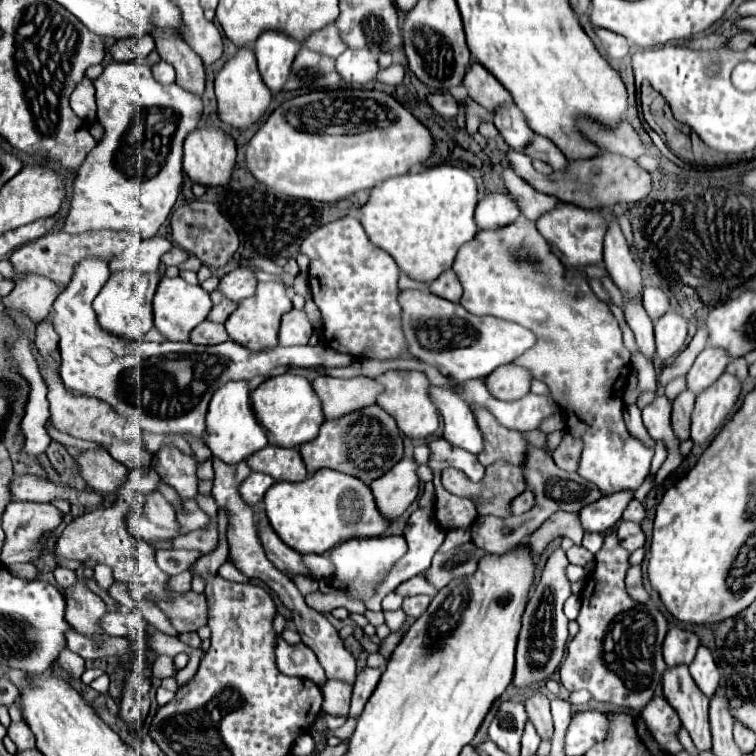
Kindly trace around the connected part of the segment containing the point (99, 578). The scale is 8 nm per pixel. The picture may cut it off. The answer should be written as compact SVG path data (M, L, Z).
M96 565L96 567L94 567L94 579L96 579L96 583L98 583L98 587L100 587L102 591L108 591L110 585L114 583L112 571L110 571L110 567L106 567L106 565Z

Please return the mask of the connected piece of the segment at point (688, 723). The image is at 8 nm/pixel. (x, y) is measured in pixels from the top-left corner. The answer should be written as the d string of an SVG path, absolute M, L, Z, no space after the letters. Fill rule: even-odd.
M672 667L664 673L664 697L680 715L682 725L688 729L698 753L712 749L712 735L708 723L708 703L698 691L694 679L688 673L688 667Z

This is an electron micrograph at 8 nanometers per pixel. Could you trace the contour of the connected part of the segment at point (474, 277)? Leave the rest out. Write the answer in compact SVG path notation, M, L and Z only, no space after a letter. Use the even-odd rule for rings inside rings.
M518 217L512 225L496 231L478 231L472 241L460 247L452 269L464 287L460 305L466 307L466 311L474 315L494 315L508 319L538 335L538 347L526 351L526 355L520 355L514 363L528 367L536 379L544 381L554 401L564 407L568 417L568 433L584 443L578 473L584 479L596 483L608 495L624 489L636 491L650 471L654 449L646 447L640 439L630 435L624 425L622 391L630 375L630 351L622 343L622 331L610 307L592 293L586 273L574 273L560 265L560 259L552 253L550 245L536 229L536 223L526 217Z

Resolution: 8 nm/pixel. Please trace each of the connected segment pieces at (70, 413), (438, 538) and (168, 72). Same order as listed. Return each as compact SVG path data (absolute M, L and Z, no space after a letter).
M44 319L42 323L38 323L36 327L36 347L40 351L40 355L44 357L44 363L40 367L40 373L48 385L48 401L50 401L50 419L54 423L54 427L58 431L70 433L72 437L78 439L88 439L88 441L96 441L96 443L104 443L110 445L110 455L120 461L122 465L126 465L128 469L140 467L140 465L148 465L150 463L150 453L144 449L142 443L142 429L134 423L126 423L120 415L114 415L114 411L110 411L110 407L106 407L106 403L98 403L96 399L84 399L84 397L76 397L70 395L64 387L62 381L56 373L58 363L52 357L52 353L58 349L58 333L54 329L54 325L50 323L50 319Z
M430 507L416 509L410 515L408 525L404 529L404 539L408 541L408 553L400 559L398 567L394 567L394 571L390 571L390 579L386 579L386 585L382 583L382 595L378 595L378 599L364 601L366 607L370 611L382 611L382 607L380 607L382 597L388 595L390 591L394 591L400 583L404 583L416 575L422 575L426 571L426 567L430 567L430 561L432 561L434 553L438 551L438 547L442 545L444 537L446 537L446 531L434 519L434 509L430 509Z
M160 61L156 65L152 65L152 71L154 71L154 77L160 81L160 83L174 83L176 81L176 73L174 73L174 67L170 67L170 63L166 61Z

